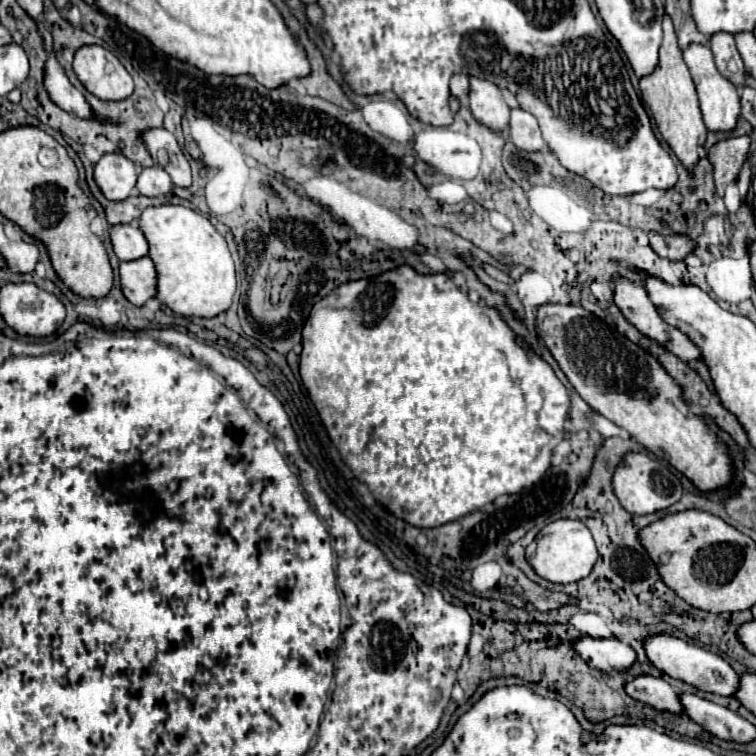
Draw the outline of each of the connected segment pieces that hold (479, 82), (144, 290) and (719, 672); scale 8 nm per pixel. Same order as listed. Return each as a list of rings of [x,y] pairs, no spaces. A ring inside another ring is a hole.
[[[470,77],[470,111],[476,121],[496,133],[504,133],[508,129],[510,109],[500,89],[490,81]]]
[[[150,257],[120,263],[120,287],[134,305],[144,305],[156,295],[156,273]]]
[[[670,635],[648,637],[646,639],[646,655],[656,669],[660,669],[662,673],[668,673],[670,677],[680,679],[700,691],[732,697],[740,689],[740,675],[720,655],[714,655],[712,651],[706,651],[698,645],[690,645],[678,637],[670,637]]]

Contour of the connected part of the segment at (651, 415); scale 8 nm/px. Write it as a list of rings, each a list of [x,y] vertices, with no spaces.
[[[540,305],[536,315],[536,329],[544,345],[550,349],[552,357],[576,389],[576,393],[600,415],[622,427],[638,443],[642,443],[650,453],[666,459],[680,473],[684,473],[700,491],[712,491],[724,487],[732,481],[732,463],[726,447],[718,441],[714,433],[708,431],[702,417],[696,415],[682,397],[682,387],[662,369],[662,365],[646,353],[642,347],[634,345],[630,339],[622,337],[616,329],[608,327],[602,319],[590,311],[574,305]]]

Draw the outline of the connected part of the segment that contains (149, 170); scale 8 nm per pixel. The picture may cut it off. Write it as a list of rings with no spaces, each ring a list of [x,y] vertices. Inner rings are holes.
[[[154,165],[154,167],[146,167],[142,169],[142,173],[138,175],[138,181],[136,181],[136,189],[140,195],[146,195],[146,197],[158,197],[158,195],[166,195],[170,189],[172,189],[172,179],[170,175]]]

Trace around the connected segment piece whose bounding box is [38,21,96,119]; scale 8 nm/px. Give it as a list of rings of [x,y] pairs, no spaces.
[[[38,21],[38,29],[40,35],[44,37],[44,45],[48,49],[48,61],[46,61],[46,77],[44,77],[44,85],[50,93],[50,99],[64,111],[78,115],[80,119],[94,119],[96,113],[90,107],[90,103],[86,101],[86,97],[68,81],[64,69],[58,65],[54,51],[52,51],[52,41],[50,41],[50,33],[44,29],[44,25]]]

